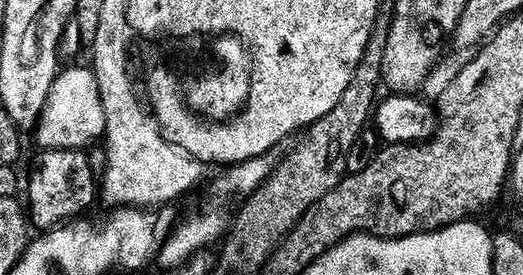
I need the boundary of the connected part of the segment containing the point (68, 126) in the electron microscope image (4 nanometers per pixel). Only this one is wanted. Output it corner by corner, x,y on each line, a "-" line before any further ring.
77,66
74,70
62,69
54,80
45,107
36,121
35,134
42,151
84,151
105,133
104,106
101,103
96,76
92,69

